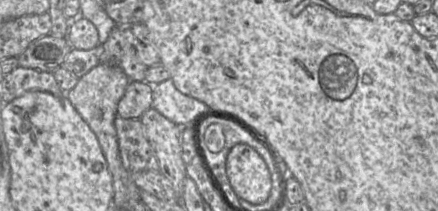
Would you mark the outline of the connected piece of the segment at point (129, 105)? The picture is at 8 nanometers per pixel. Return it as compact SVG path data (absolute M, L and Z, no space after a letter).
M146 81L130 82L117 106L117 115L122 118L140 119L152 107L153 85Z

